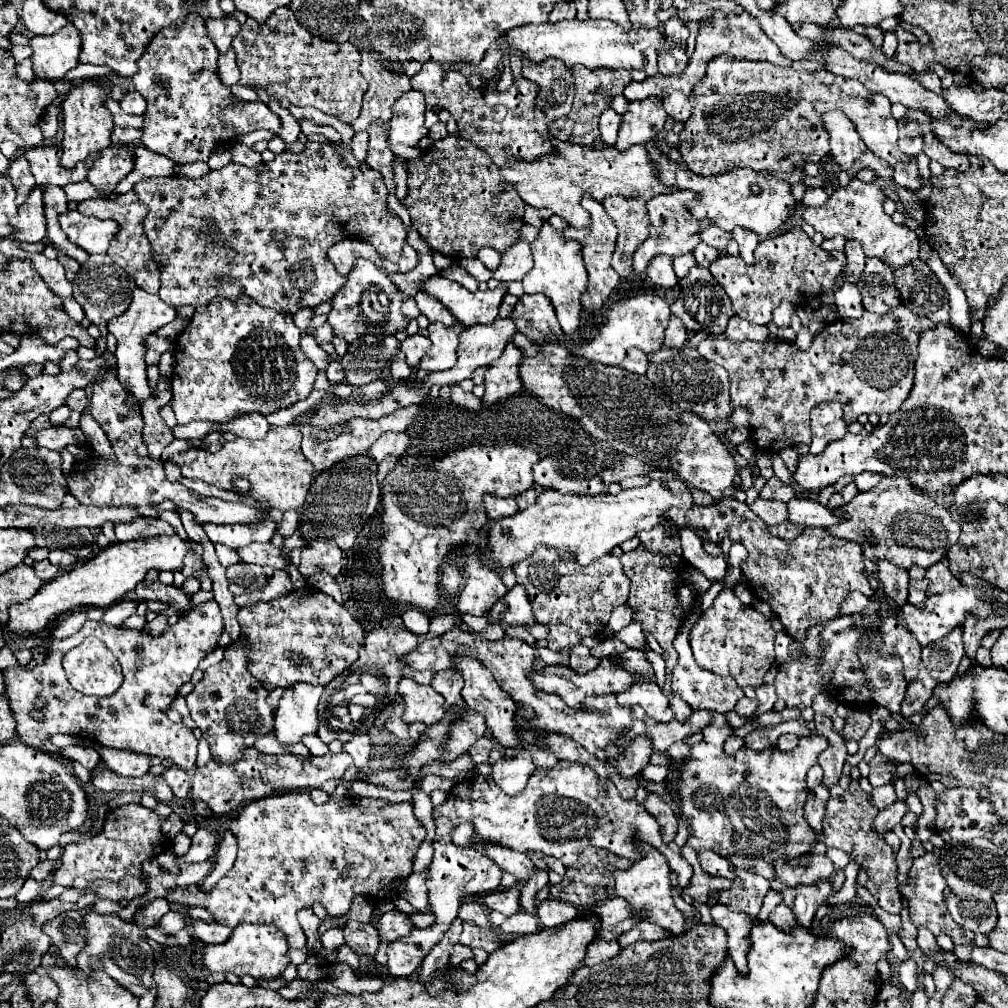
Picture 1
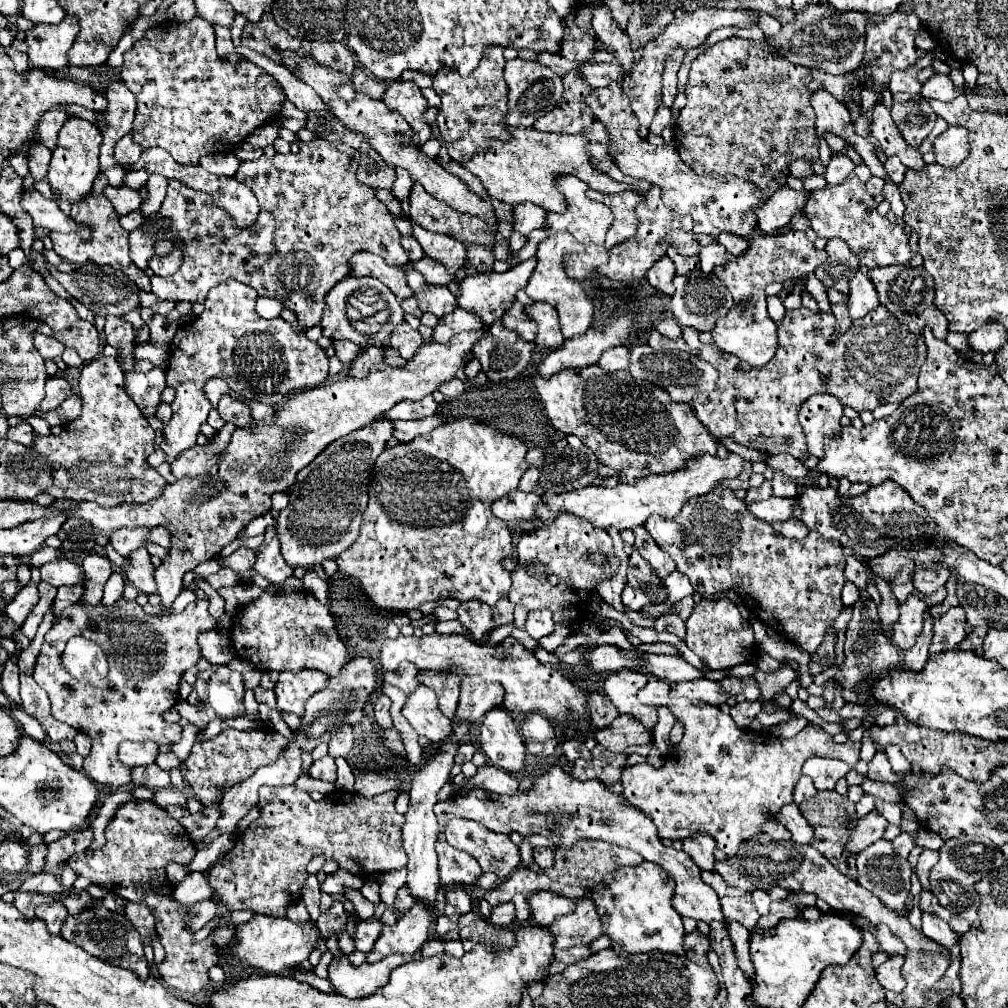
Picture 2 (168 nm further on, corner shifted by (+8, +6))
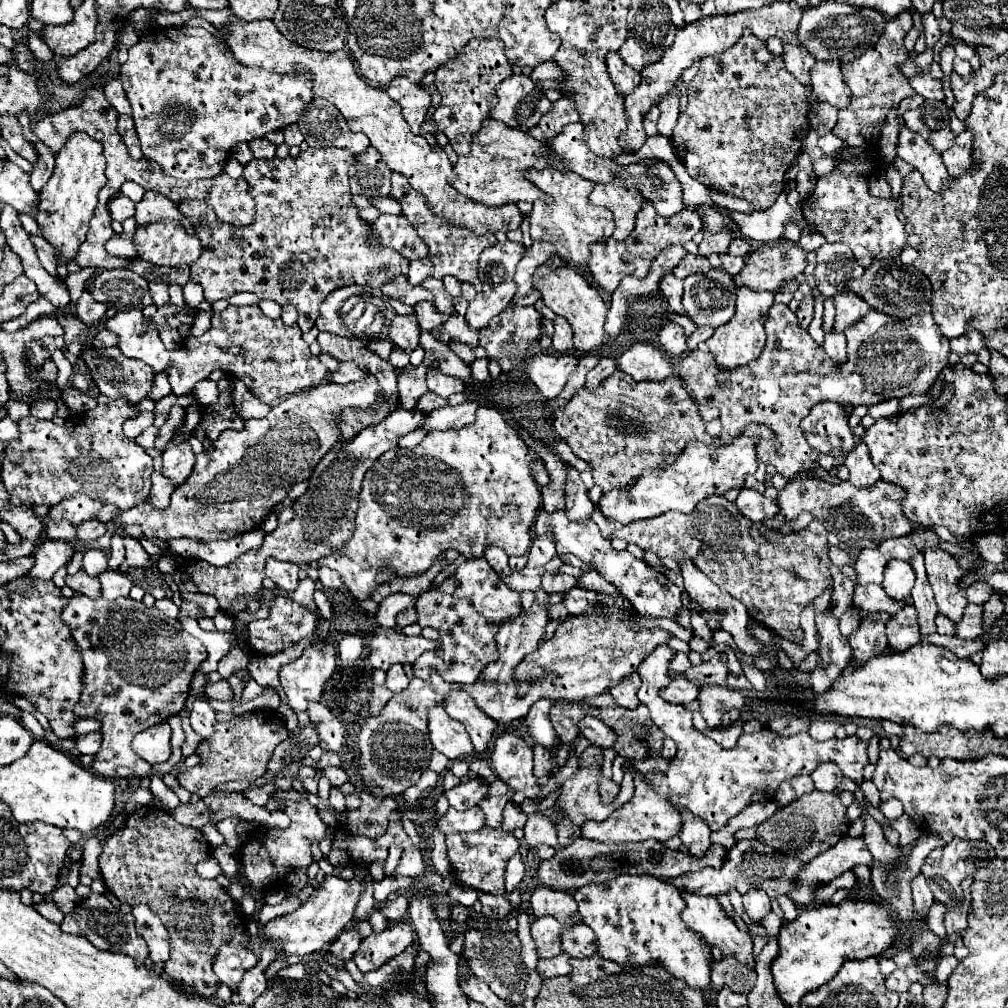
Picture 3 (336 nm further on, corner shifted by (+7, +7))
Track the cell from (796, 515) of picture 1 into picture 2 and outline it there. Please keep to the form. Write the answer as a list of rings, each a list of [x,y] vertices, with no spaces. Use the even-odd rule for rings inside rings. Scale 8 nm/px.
[[[772,496],[764,502],[750,502],[748,510],[758,520],[774,524],[774,522],[788,520],[792,516],[792,506],[794,506],[794,498],[776,498],[776,496]]]

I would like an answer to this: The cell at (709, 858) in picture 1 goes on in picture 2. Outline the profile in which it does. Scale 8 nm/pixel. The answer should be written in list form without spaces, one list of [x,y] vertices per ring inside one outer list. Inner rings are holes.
[[[708,834],[688,836],[682,840],[682,844],[684,844],[684,852],[688,852],[688,856],[696,862],[696,866],[700,870],[712,870],[714,868],[716,842],[712,840],[712,836],[708,836]]]

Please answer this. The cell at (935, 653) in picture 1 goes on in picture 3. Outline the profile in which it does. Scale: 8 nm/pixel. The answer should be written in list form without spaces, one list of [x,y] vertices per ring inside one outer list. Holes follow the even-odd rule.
[[[969,603],[965,607],[963,619],[959,623],[955,623],[955,637],[957,639],[975,639],[983,635],[981,629],[981,615],[983,615],[983,607]]]

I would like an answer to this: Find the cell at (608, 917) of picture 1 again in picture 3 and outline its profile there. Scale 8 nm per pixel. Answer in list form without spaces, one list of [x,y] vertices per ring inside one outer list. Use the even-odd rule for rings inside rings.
[[[575,911],[569,915],[571,923],[565,925],[561,921],[557,921],[555,917],[541,917],[533,923],[533,941],[537,943],[537,953],[541,959],[547,959],[547,957],[555,957],[561,953],[561,933],[565,929],[571,929],[579,923],[583,923],[581,915]]]

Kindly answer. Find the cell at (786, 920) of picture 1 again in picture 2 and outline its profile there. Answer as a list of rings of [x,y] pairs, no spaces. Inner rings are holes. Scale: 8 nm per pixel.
[[[754,890],[754,892],[752,892],[752,902],[754,902],[754,906],[756,906],[756,910],[758,910],[760,916],[768,914],[768,906],[770,906],[770,896],[768,896],[768,892],[764,892],[764,890]]]

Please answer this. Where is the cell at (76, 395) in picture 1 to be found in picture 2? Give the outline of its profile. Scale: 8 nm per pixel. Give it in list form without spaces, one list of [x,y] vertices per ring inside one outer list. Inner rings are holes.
[[[58,376],[48,378],[48,382],[46,382],[46,396],[44,396],[44,400],[42,400],[40,410],[36,410],[36,412],[46,414],[46,412],[58,408],[70,394],[72,394],[72,390],[70,390],[68,380],[58,378]]]

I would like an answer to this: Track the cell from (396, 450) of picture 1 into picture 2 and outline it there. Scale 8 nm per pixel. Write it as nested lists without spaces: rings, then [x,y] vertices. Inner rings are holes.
[[[438,414],[428,416],[428,418],[424,418],[424,420],[410,420],[410,422],[396,420],[396,422],[394,422],[394,436],[396,436],[400,442],[410,442],[410,440],[414,440],[416,436],[422,436],[422,434],[432,432],[432,430],[438,428],[440,424],[442,424],[442,418],[440,418]]]

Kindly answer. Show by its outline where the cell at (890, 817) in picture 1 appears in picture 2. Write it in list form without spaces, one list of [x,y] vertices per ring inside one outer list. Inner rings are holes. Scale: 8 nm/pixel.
[[[872,810],[866,818],[860,818],[854,832],[850,834],[850,840],[846,844],[846,852],[852,856],[860,854],[864,848],[868,848],[870,844],[874,844],[876,840],[882,838],[886,824],[888,822],[876,810]]]

